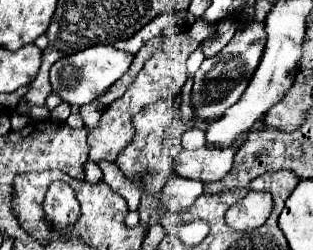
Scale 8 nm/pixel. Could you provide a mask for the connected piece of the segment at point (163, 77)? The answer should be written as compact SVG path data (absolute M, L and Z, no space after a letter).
M171 25L163 31L163 35L167 37L165 41L165 49L159 49L147 63L145 67L139 71L139 75L135 77L135 81L129 85L129 89L125 91L125 95L117 101L113 101L105 111L103 111L103 117L101 117L101 123L95 131L91 131L87 135L87 141L89 141L89 159L91 161L99 161L99 159L109 159L109 161L115 161L117 153L131 141L133 137L133 125L131 125L131 117L135 113L139 113L143 107L147 107L149 103L155 103L157 99L161 97L171 97L175 95L177 91L181 91L181 87L185 85L187 81L187 57L199 47L199 41L195 39L189 39L185 37L185 31L189 29L187 27L179 27L179 25Z

